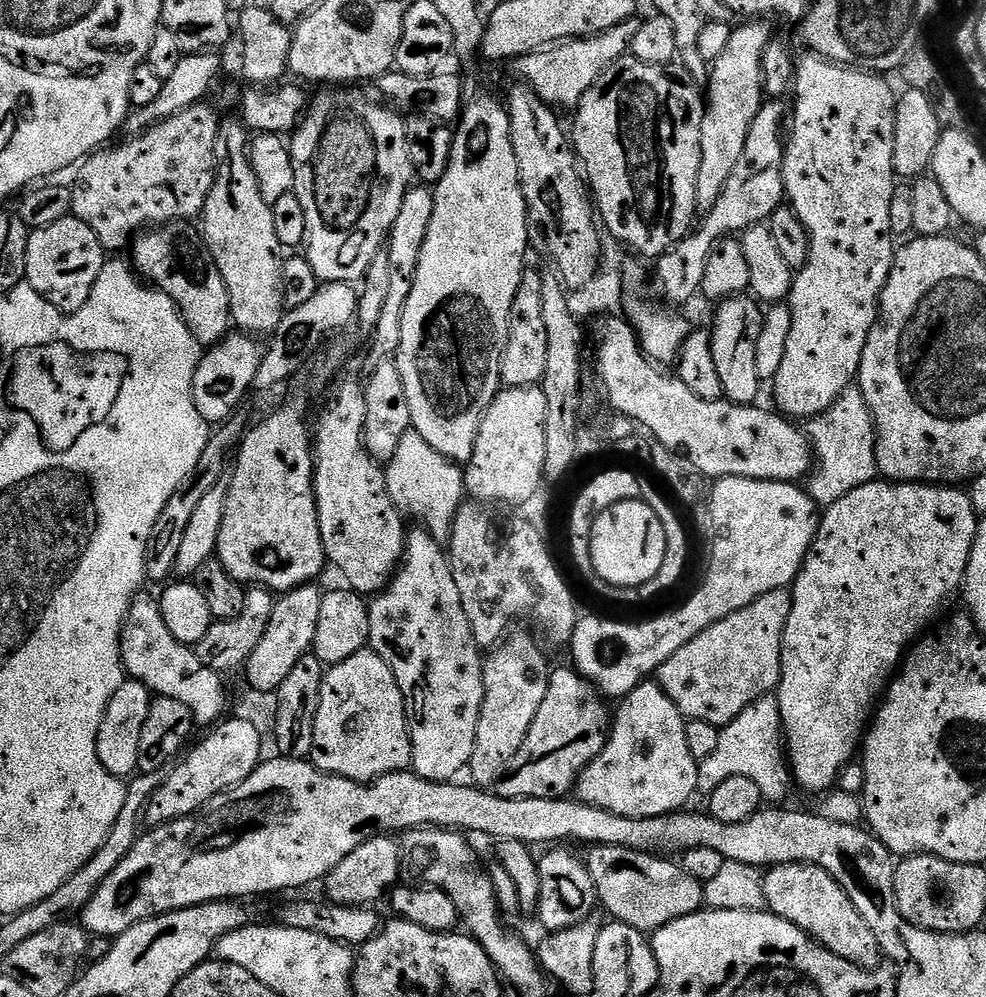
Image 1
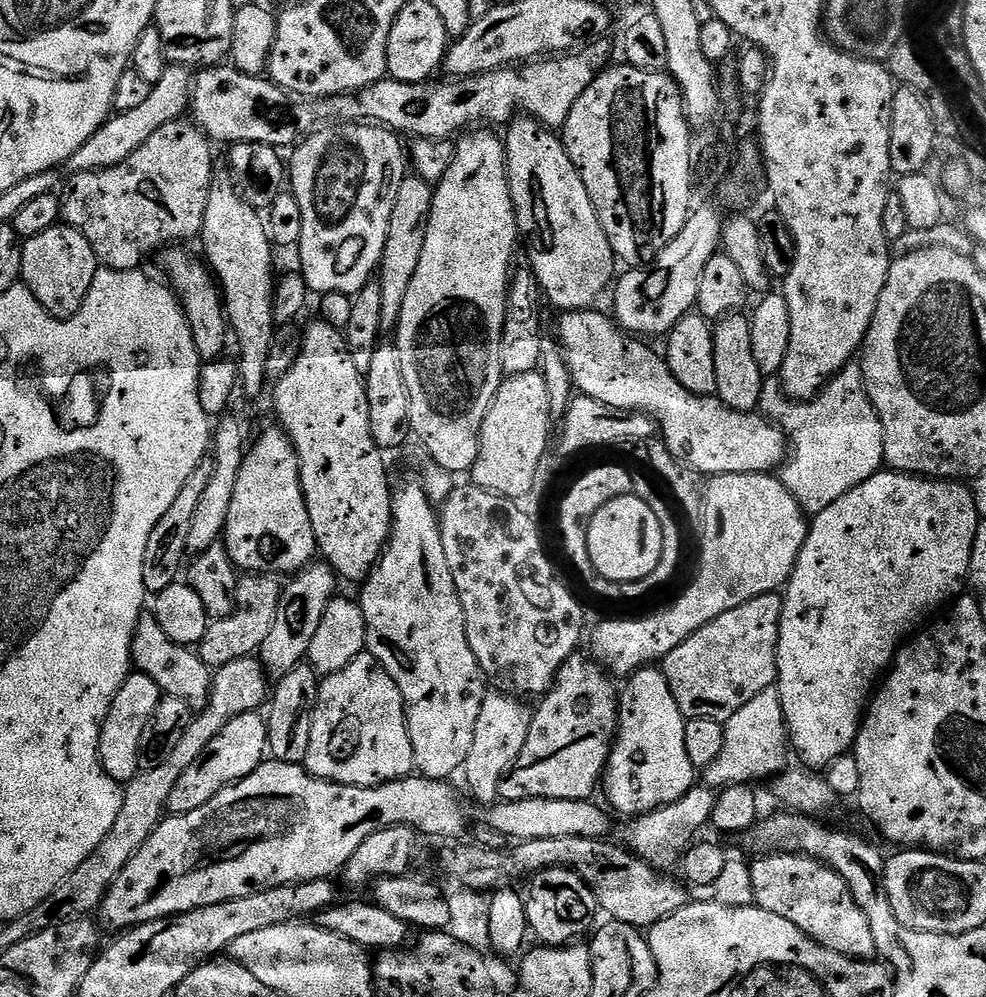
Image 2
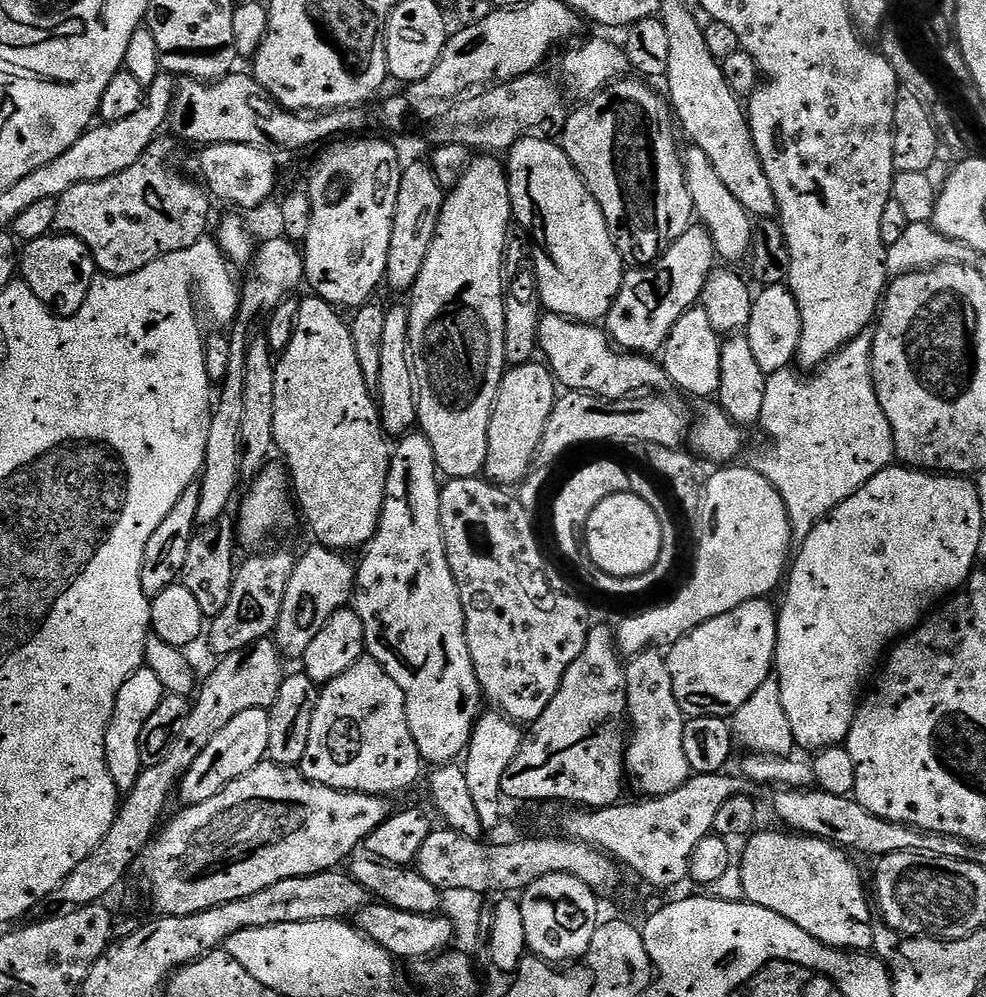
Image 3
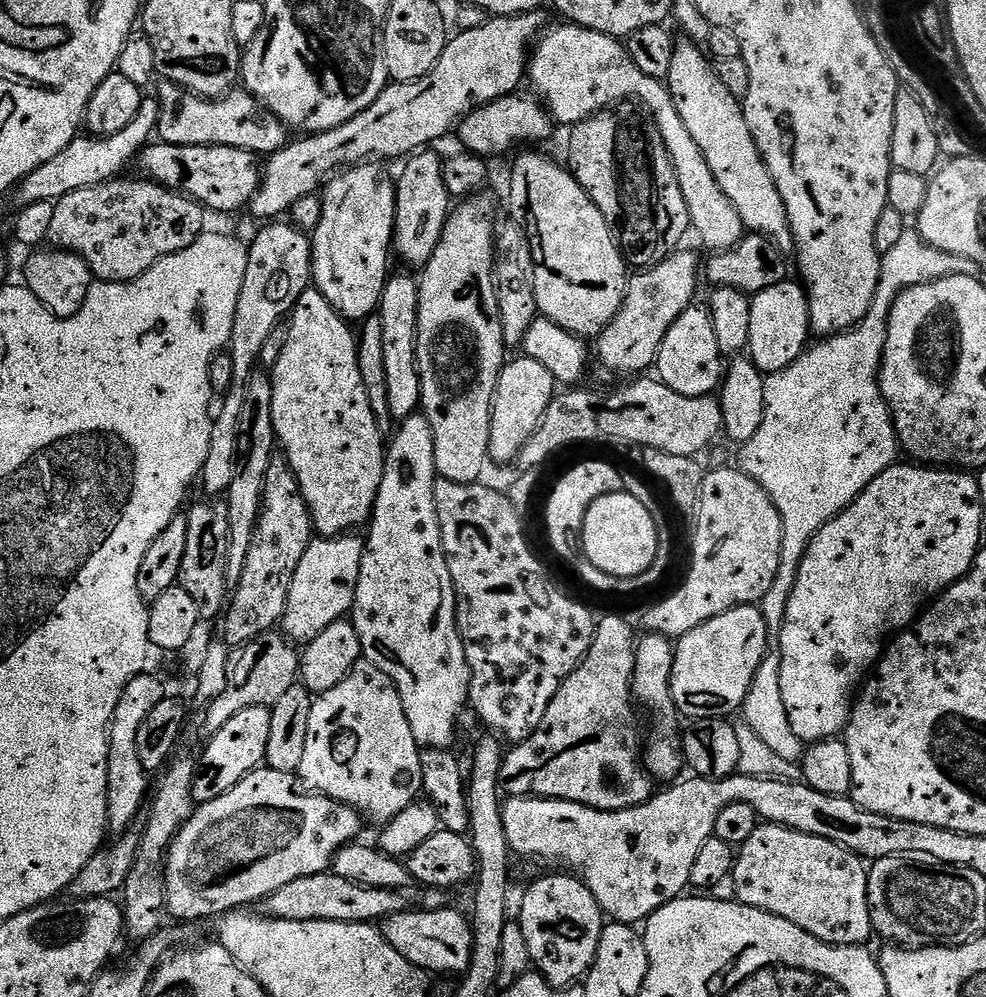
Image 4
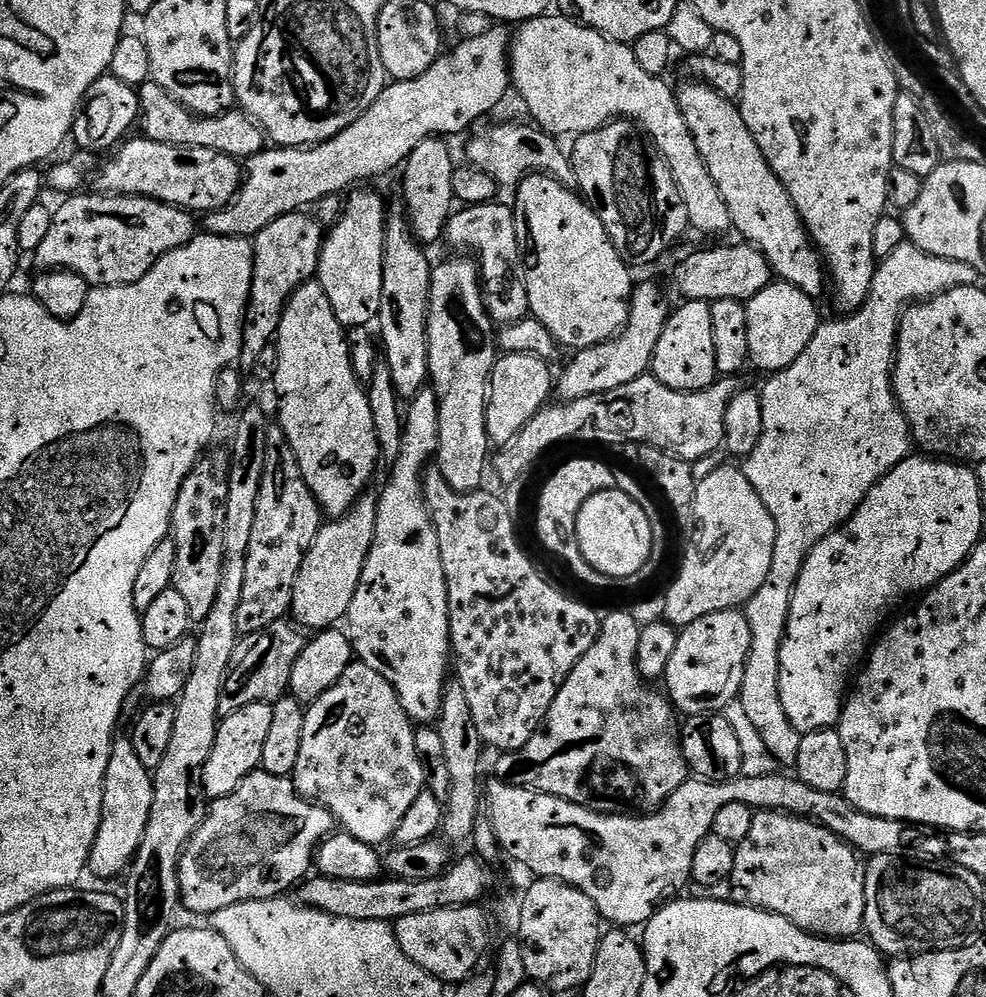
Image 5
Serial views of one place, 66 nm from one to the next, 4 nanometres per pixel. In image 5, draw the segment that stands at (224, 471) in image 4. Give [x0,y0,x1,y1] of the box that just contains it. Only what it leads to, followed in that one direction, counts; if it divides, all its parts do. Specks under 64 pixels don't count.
[239,211,325,366]

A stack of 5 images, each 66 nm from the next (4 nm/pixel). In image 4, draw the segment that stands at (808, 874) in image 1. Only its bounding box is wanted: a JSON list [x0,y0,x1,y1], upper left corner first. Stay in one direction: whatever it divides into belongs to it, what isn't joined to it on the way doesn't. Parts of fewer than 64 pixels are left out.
[731,823,873,946]

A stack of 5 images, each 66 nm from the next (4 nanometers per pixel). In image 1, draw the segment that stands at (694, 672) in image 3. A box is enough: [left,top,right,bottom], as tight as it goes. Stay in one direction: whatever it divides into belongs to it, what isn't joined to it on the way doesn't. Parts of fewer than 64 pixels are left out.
[654,588,791,726]

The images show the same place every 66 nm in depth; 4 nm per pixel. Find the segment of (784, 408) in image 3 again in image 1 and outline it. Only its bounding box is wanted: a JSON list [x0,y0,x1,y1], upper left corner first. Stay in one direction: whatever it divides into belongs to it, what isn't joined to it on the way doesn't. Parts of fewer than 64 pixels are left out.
[806,387,877,506]

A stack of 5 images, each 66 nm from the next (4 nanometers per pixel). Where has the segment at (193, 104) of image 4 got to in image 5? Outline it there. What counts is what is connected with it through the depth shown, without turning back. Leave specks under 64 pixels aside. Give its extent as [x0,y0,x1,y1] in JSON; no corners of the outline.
[138,78,266,162]

